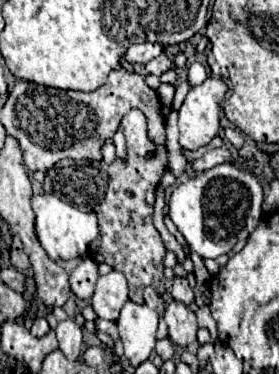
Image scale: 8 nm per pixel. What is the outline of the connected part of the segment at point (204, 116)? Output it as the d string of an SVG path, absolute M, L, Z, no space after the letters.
M207 78L203 84L193 86L185 98L185 102L179 108L179 144L185 150L197 150L205 146L213 136L219 132L219 112L221 104L219 98L223 98L227 92L225 82L221 78Z

